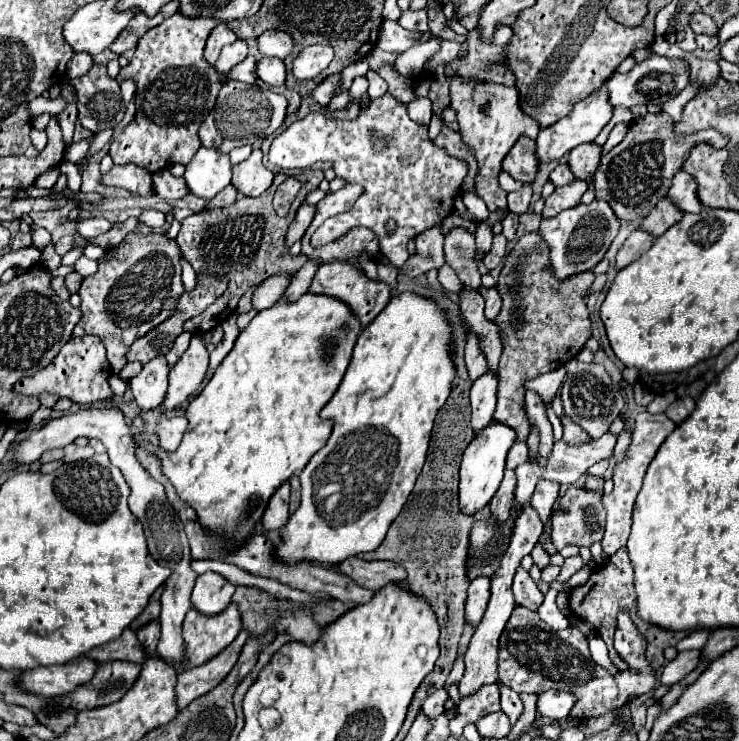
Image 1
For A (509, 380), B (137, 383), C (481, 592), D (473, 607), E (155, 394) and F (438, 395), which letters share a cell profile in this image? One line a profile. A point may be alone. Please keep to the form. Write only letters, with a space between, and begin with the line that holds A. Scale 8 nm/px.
A
B E
C D
F

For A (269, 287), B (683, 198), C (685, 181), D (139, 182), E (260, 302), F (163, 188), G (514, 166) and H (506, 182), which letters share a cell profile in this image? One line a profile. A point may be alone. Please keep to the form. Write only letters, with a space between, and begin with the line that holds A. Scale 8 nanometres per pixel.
A E
B C
D
F
G
H

